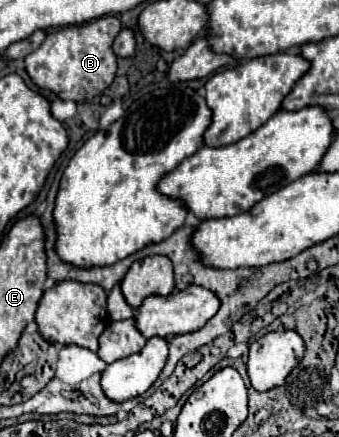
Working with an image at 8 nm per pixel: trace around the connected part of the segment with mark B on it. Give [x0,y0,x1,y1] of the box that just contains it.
[26,16,122,100]

